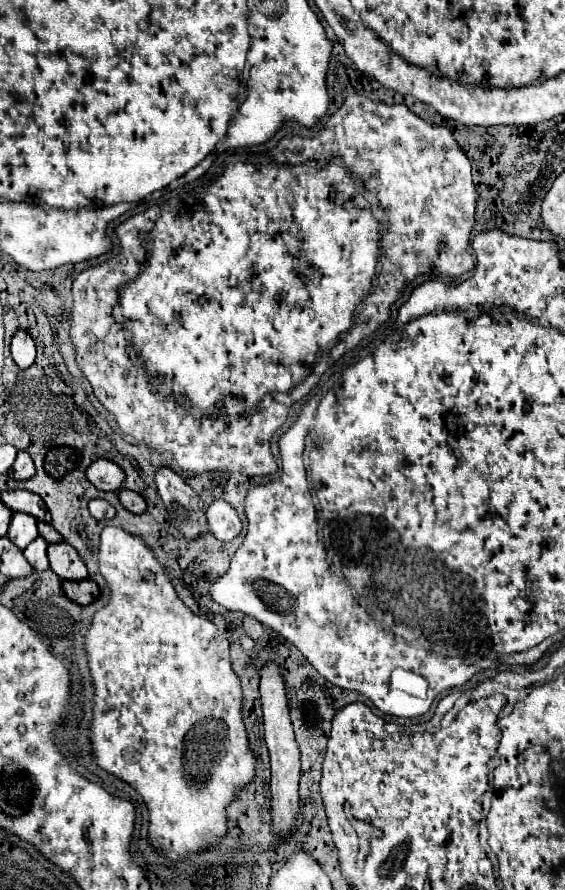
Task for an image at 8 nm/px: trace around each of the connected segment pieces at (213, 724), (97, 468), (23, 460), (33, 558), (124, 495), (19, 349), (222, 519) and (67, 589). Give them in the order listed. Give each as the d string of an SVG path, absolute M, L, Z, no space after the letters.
M106 525L102 529L102 533L100 533L98 567L100 567L100 573L106 579L108 587L110 587L110 601L108 601L108 605L104 605L100 611L94 613L92 623L90 623L90 627L86 631L86 637L84 637L84 651L86 651L86 657L88 657L88 669L90 669L92 685L94 685L94 707L92 707L92 723L90 723L90 737L88 737L90 745L92 745L92 755L94 755L100 769L104 769L106 773L122 779L124 783L128 783L130 787L134 787L142 795L142 799L144 799L144 803L148 807L148 817L150 817L148 839L150 839L152 847L162 851L172 861L184 861L190 855L196 855L200 851L206 851L210 847L218 845L218 841L228 831L228 827L226 827L226 823L228 823L226 807L256 777L256 755L250 749L244 719L242 719L242 701L244 701L244 697L242 697L240 679L234 673L232 661L230 661L230 655L228 655L228 651L230 651L228 637L210 619L198 617L196 613L192 613L184 605L184 601L174 591L174 585L172 585L164 565L160 565L160 561L154 557L152 549L146 545L146 541L142 537L132 535L132 533L128 533L128 531L120 529L120 527Z
M98 459L86 469L88 481L100 491L116 491L122 487L124 471L110 459Z
M18 451L18 457L12 465L12 471L8 471L12 479L30 479L34 475L34 463L32 457L26 451Z
M36 537L36 541L32 541L32 543L24 549L24 557L28 559L28 563L30 563L36 571L46 571L46 569L50 569L48 557L46 557L46 547L48 547L48 543L46 543L42 537Z
M120 489L118 497L120 497L120 503L128 511L132 511L132 513L144 513L146 511L146 501L144 501L142 495L138 495L134 491L128 491L128 489Z
M18 329L18 333L12 337L10 351L12 351L12 359L20 369L28 369L34 363L36 345L34 345L34 339L24 329Z
M216 499L208 505L206 517L208 517L210 533L220 541L232 541L234 537L238 537L238 533L242 529L242 521L240 521L238 513L234 511L234 507L230 503L226 503L222 499Z
M92 579L62 581L62 587L64 587L64 595L68 595L68 599L72 599L74 603L80 603L80 605L88 605L90 601L94 601L100 595L98 585Z

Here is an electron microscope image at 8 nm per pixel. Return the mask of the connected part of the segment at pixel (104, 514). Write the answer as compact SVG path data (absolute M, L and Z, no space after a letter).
M92 499L92 503L88 503L88 509L96 519L112 519L116 515L114 507L104 499Z

